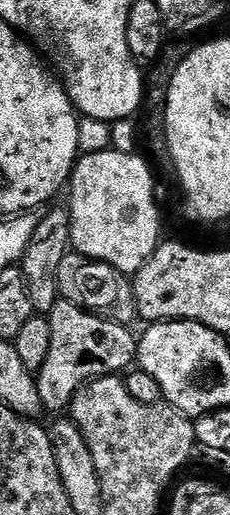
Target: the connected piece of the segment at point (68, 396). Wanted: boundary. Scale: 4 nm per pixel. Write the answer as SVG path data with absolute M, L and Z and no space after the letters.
M62 299L55 302L49 320L52 331L49 355L46 356L45 363L39 368L35 378L41 403L48 414L59 415L70 410L75 392L82 389L88 381L122 374L136 360L136 334L133 335L125 326L118 325L115 322L118 320L108 319L95 311L79 309L73 303Z

